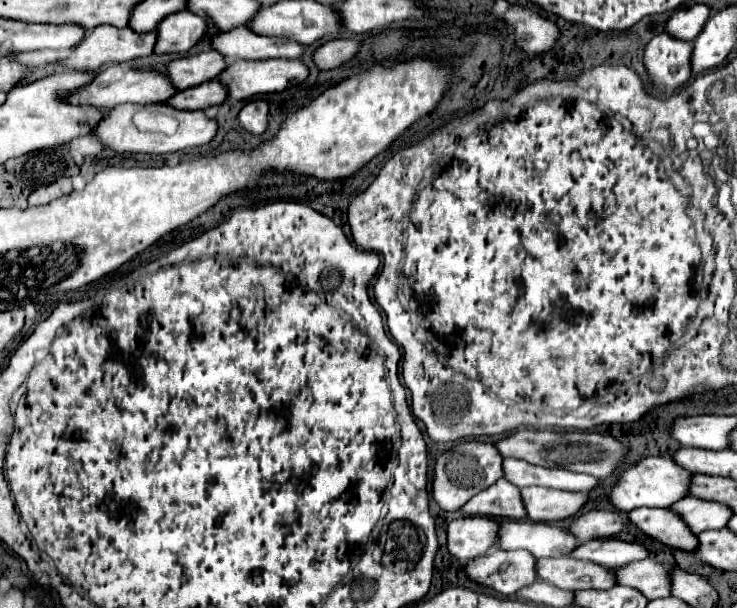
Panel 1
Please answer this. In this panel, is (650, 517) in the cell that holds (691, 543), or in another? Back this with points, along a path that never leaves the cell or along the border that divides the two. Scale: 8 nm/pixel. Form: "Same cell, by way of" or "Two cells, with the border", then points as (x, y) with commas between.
Same cell, by way of (671, 530)

